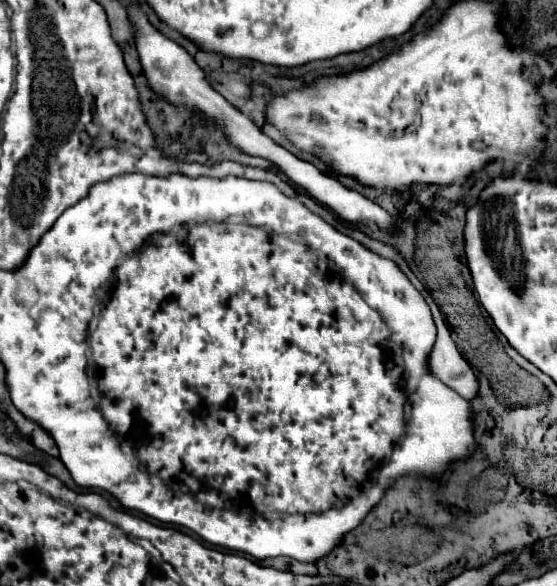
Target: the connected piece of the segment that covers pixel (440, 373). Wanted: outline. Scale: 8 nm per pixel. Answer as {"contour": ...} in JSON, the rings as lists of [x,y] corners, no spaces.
{"contour":[[[421,287],[423,297],[429,297],[427,303],[433,311],[433,319],[437,325],[437,343],[429,355],[429,365],[433,375],[437,375],[441,381],[445,381],[453,391],[457,391],[463,399],[473,399],[479,393],[479,383],[475,379],[473,369],[469,367],[469,363],[461,357],[461,353],[457,351],[451,333],[445,325],[445,319],[439,311],[439,307],[435,305],[435,301],[431,299],[429,291],[425,287]]]}

